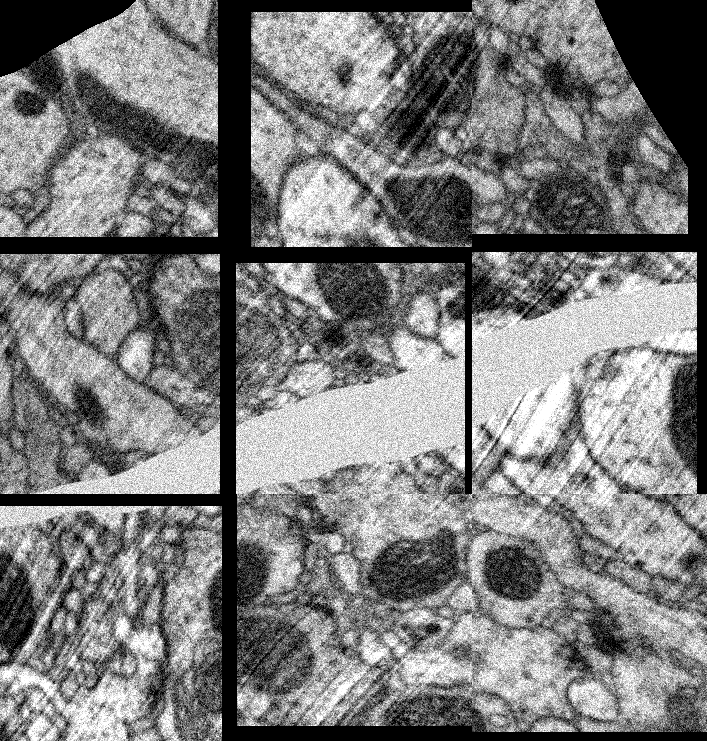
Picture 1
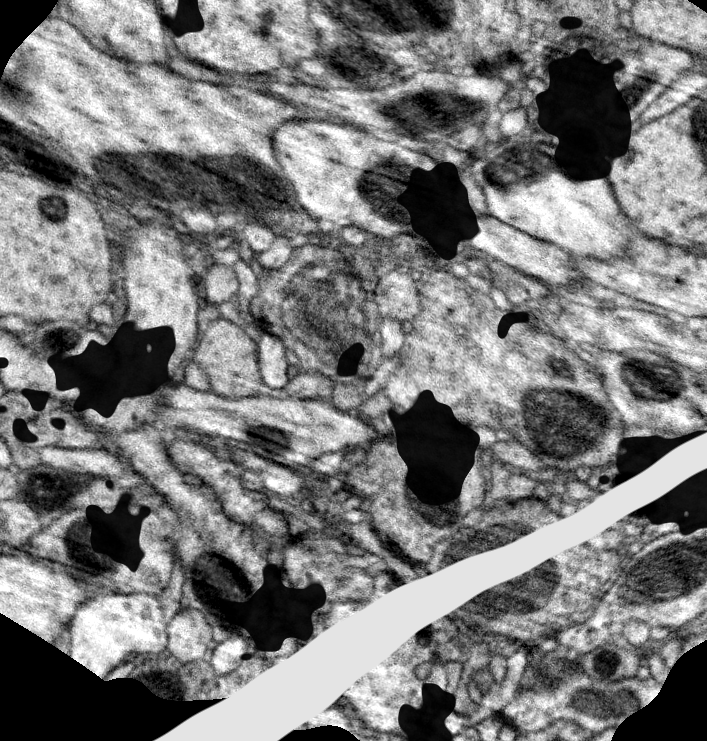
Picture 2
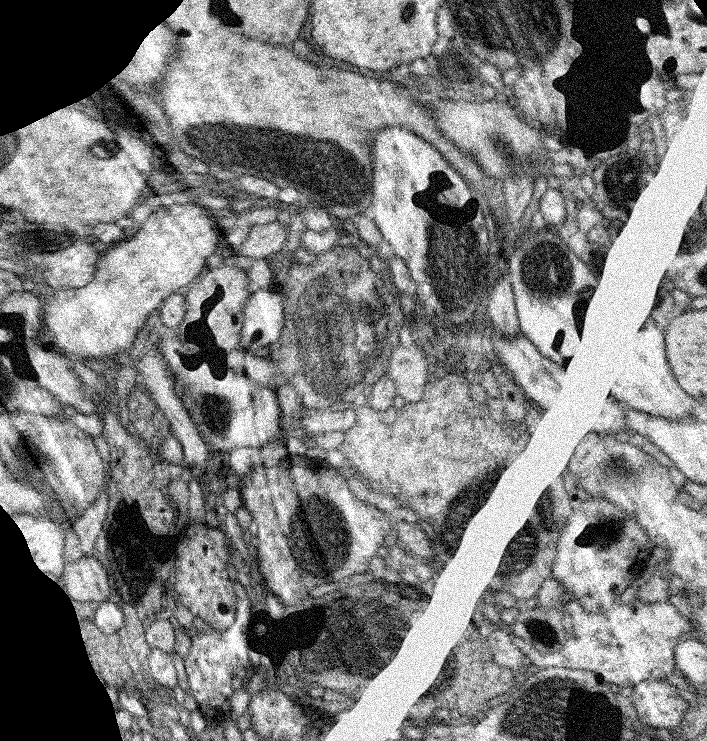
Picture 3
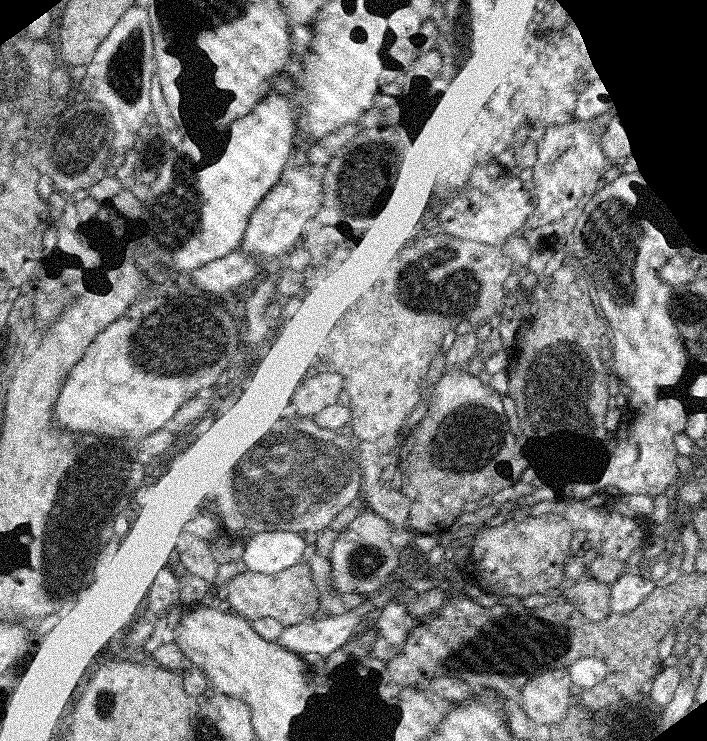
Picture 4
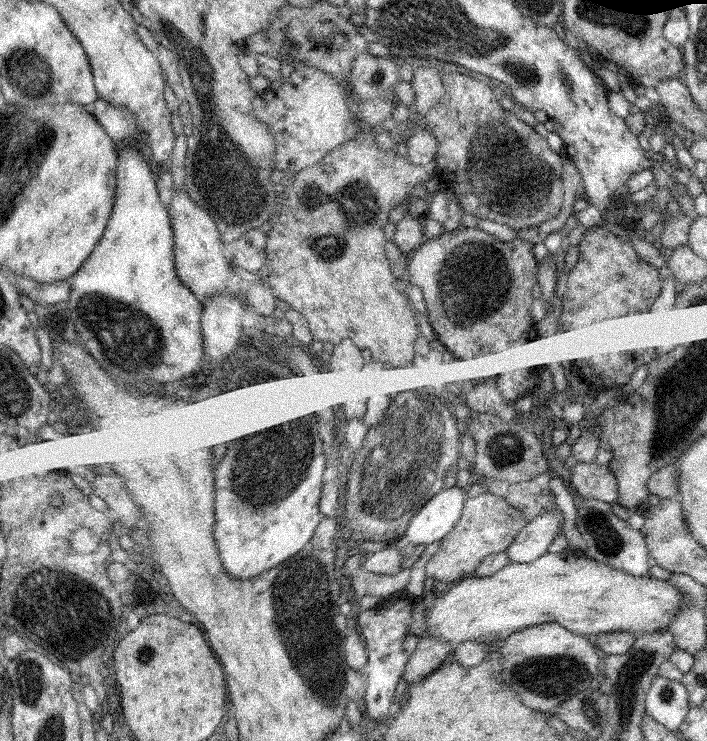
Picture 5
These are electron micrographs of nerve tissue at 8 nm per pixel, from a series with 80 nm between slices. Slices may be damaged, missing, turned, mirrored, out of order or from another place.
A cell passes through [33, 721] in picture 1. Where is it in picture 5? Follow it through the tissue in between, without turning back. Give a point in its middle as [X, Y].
[703, 242]

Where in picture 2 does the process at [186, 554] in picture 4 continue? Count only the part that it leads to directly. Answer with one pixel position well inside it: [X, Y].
[220, 282]

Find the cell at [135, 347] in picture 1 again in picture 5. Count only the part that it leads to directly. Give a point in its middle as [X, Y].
[435, 519]

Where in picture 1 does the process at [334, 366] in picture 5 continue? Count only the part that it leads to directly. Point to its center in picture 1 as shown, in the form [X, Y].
[308, 378]

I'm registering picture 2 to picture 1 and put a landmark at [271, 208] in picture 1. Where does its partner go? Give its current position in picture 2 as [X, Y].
[272, 180]

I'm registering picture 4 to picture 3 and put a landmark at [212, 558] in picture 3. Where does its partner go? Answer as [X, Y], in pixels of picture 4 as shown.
[503, 552]

